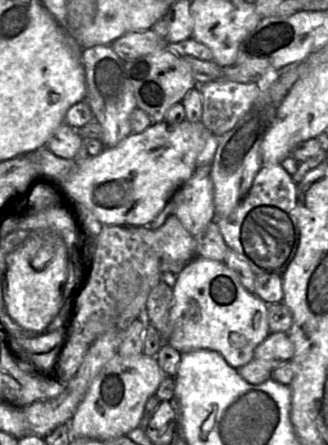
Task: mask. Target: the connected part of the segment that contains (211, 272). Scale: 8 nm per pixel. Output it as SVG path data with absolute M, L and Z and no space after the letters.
M196 256L176 276L171 311L173 331L164 343L181 354L198 349L220 353L235 369L254 359L254 351L270 334L268 304L247 291L225 262Z

